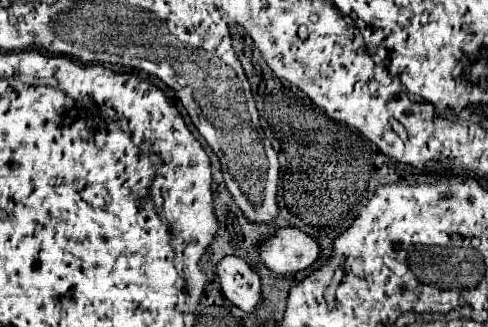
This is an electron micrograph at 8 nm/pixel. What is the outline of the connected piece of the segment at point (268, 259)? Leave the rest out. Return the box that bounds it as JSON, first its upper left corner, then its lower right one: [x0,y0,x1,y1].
[260,228,320,276]

